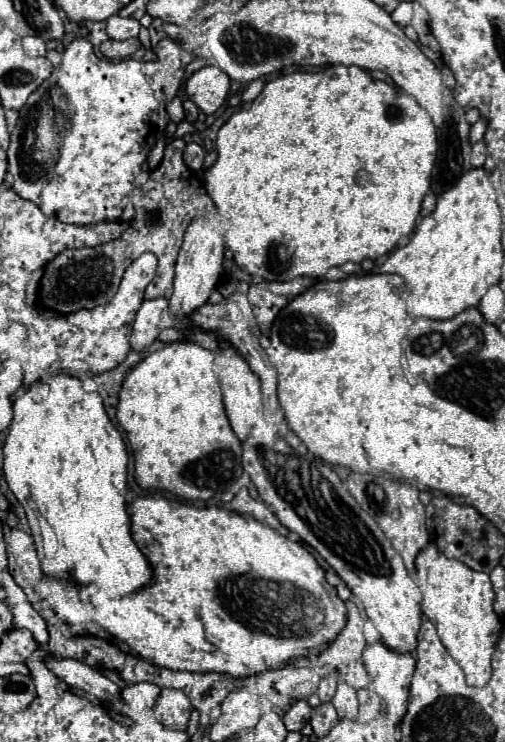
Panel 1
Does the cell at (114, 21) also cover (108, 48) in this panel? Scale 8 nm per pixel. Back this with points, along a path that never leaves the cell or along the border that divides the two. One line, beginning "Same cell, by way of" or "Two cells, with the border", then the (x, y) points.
Two cells, with the border (110, 39), (116, 41), (125, 41), (126, 39), (138, 38)

